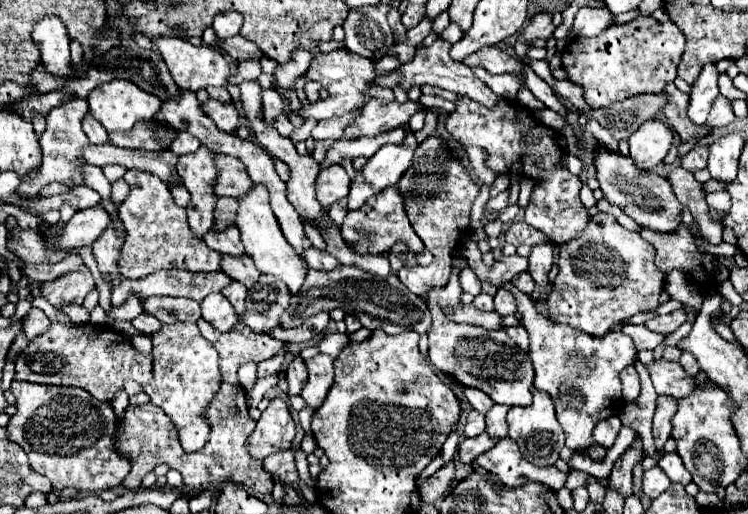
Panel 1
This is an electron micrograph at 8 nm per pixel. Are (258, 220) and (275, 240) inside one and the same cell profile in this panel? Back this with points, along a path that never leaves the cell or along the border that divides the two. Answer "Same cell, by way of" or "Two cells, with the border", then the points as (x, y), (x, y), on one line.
Same cell, by way of (264, 230)

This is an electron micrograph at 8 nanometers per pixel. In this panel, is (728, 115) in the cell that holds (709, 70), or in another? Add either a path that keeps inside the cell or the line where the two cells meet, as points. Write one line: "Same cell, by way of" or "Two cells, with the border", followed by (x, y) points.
Two cells, with the border (706, 124), (713, 101), (720, 94)

